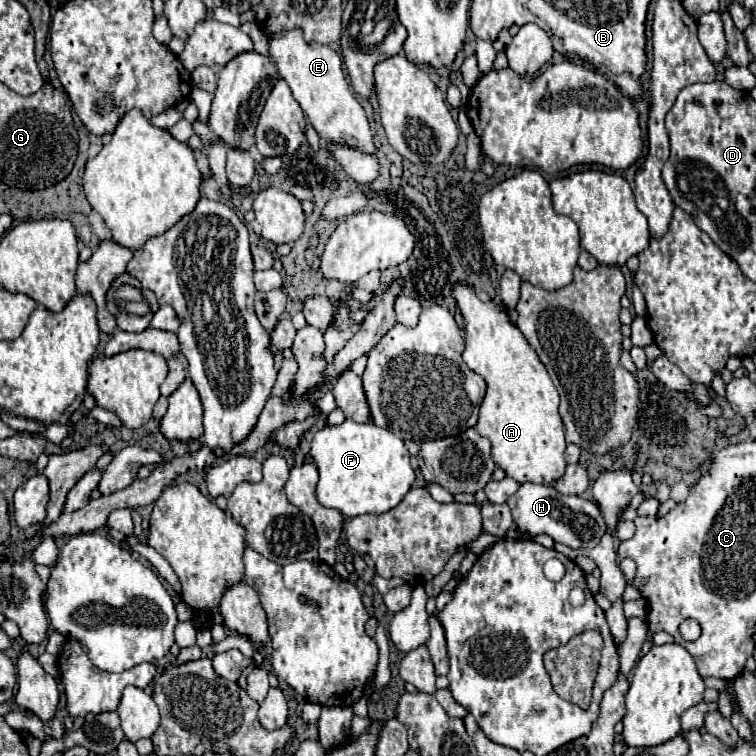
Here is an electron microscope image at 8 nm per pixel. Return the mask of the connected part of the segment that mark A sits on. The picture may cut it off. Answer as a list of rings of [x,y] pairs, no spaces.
[[[455,282],[451,286],[451,296],[455,298],[459,312],[465,320],[465,350],[463,360],[465,364],[477,372],[487,382],[487,394],[481,402],[479,410],[479,422],[475,430],[489,438],[491,442],[491,458],[499,468],[505,470],[507,476],[523,482],[533,484],[551,484],[553,480],[559,480],[565,472],[565,428],[559,416],[559,394],[553,386],[553,380],[549,378],[543,362],[537,358],[537,352],[529,346],[527,338],[521,334],[517,324],[511,322],[509,312],[499,308],[495,300],[483,302],[475,290],[465,282]]]

